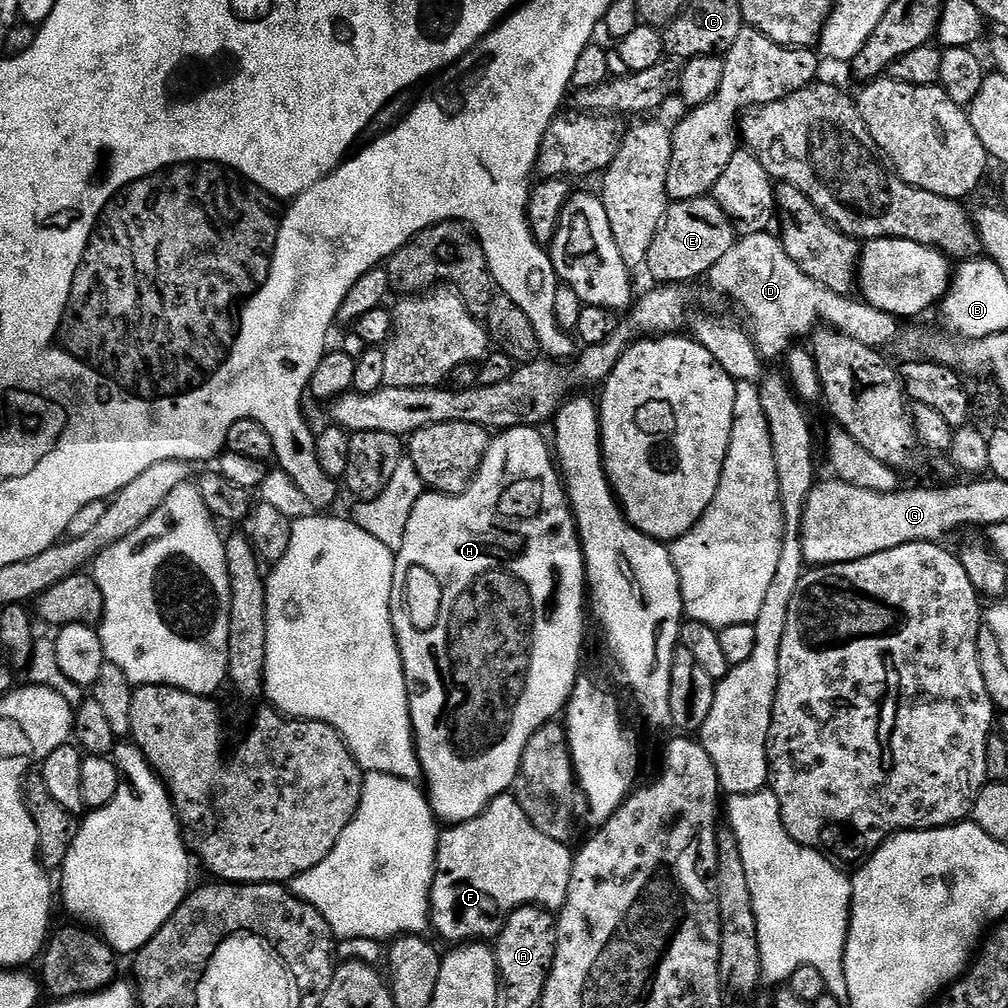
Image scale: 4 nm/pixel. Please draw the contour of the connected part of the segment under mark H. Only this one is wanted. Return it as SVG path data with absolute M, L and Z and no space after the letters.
M506 428L493 435L482 466L468 489L459 496L425 491L410 514L402 548L395 553L392 625L404 663L404 676L408 680L408 705L412 715L412 731L416 737L416 753L420 755L423 779L428 779L426 795L428 803L432 805L432 813L437 821L448 826L461 824L482 814L494 798L505 795L511 789L508 787L515 780L517 782L521 775L520 764L527 744L536 731L544 724L555 721L567 709L576 682L582 675L580 659L584 656L584 604L586 608L584 549L580 547L576 522L549 441L547 444L538 433L536 428Z

